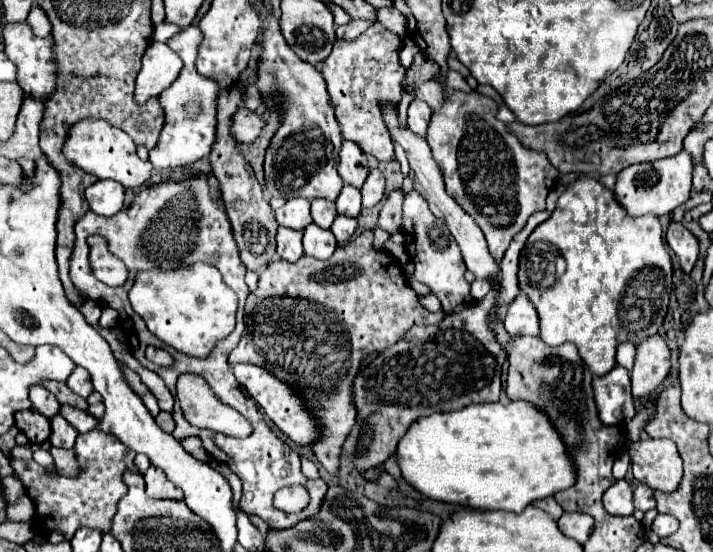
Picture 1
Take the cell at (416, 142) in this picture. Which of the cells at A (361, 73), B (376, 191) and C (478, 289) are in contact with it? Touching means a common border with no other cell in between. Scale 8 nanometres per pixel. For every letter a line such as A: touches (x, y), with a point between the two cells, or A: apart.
A: touches (382, 116)
B: apart
C: touches (485, 276)

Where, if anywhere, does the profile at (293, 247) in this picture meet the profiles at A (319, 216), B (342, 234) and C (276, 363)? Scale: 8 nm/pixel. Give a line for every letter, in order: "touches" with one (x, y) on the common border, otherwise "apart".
A: apart
B: apart
C: touches (290, 261)

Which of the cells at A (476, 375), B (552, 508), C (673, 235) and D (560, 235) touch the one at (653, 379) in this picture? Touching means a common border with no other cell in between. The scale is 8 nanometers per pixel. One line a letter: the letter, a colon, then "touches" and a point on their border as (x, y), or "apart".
A: apart
B: apart
C: apart
D: touches (647, 338)

